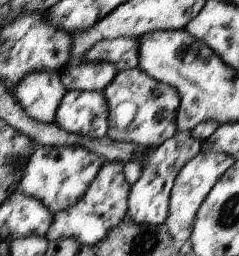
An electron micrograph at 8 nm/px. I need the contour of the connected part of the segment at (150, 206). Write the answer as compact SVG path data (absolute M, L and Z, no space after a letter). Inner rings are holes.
M179 130L170 139L160 143L157 147L147 147L144 151L146 161L140 163L141 175L131 186L131 193L128 197L128 219L133 223L161 225L165 224L169 213L169 200L174 181L180 169L194 159L202 151L202 142L192 137L190 130Z

